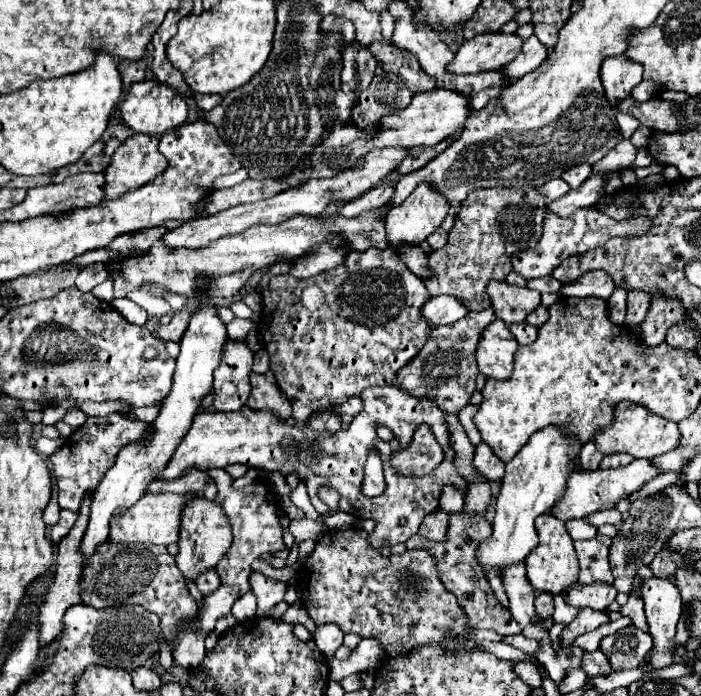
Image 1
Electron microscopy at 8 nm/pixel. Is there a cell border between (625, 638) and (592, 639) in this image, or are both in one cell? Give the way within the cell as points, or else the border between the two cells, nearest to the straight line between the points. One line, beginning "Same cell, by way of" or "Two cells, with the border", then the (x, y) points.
Two cells, with the border (599, 650), (600, 641), (602, 640), (602, 637), (606, 637), (606, 635), (611, 635), (612, 633), (615, 633), (616, 631), (629, 627), (633, 624)

